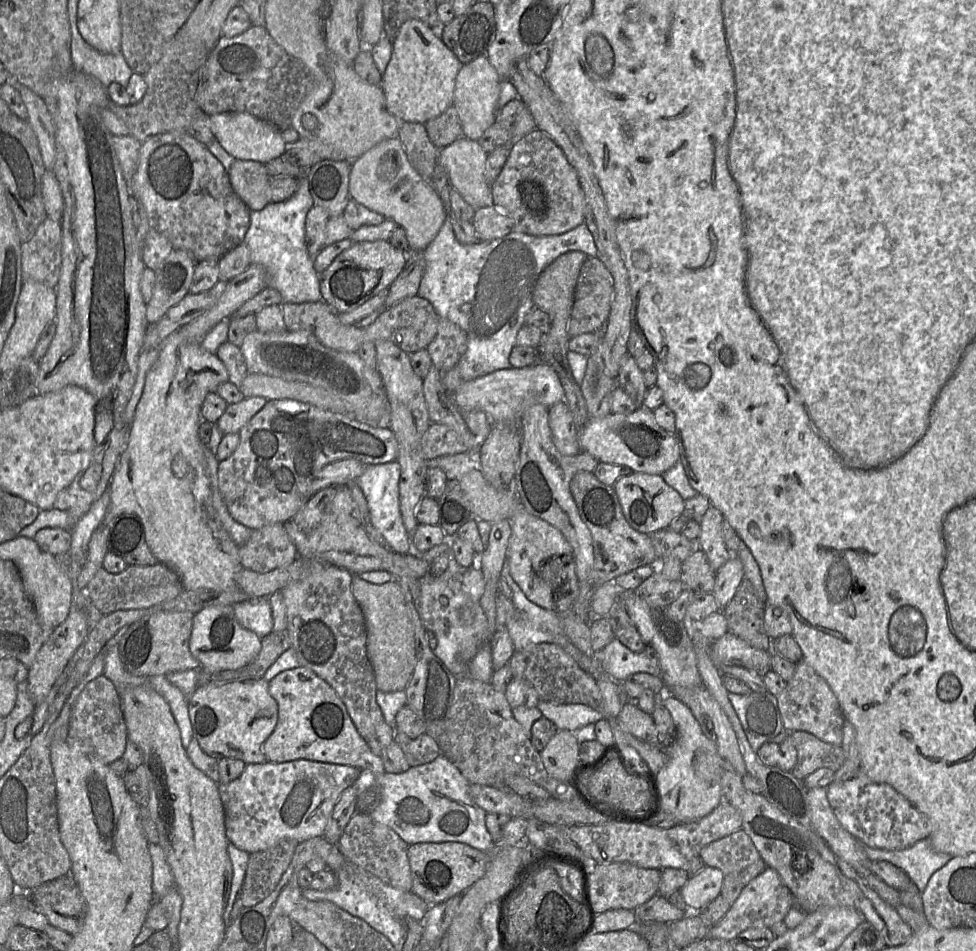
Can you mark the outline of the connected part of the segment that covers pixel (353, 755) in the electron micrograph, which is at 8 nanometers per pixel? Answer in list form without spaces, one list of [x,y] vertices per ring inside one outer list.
[[[299,666],[285,670],[269,682],[269,694],[277,702],[278,719],[274,731],[263,744],[263,752],[273,763],[306,759],[349,765],[383,775],[384,764],[359,734],[335,690],[311,669]]]

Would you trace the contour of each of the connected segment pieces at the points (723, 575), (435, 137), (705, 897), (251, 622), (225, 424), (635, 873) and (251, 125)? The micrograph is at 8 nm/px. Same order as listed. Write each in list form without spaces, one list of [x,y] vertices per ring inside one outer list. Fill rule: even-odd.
[[[736,555],[731,557],[716,572],[712,594],[720,608],[723,609],[734,597],[744,577],[741,560]]]
[[[454,104],[424,125],[429,139],[438,149],[442,149],[464,137],[461,121]]]
[[[709,866],[688,877],[680,893],[691,912],[697,912],[720,895],[723,878],[721,870]]]
[[[250,599],[233,605],[236,619],[246,629],[264,638],[273,631],[274,620],[267,599]]]
[[[253,396],[245,397],[242,401],[235,404],[228,404],[225,412],[217,420],[216,425],[224,435],[239,433],[240,429],[246,425],[267,402],[268,400],[264,397]]]
[[[627,862],[596,865],[590,870],[589,889],[593,910],[600,914],[611,909],[634,910],[658,894],[661,871],[640,868]]]
[[[221,112],[210,116],[211,129],[222,147],[238,160],[267,164],[286,151],[282,131],[273,123],[259,119],[247,112]]]

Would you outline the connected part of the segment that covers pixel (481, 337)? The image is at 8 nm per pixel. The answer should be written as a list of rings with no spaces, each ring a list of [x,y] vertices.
[[[447,219],[424,251],[425,270],[417,295],[428,300],[437,315],[458,325],[467,336],[467,350],[457,363],[463,381],[511,367],[509,355],[526,315],[535,307],[532,294],[542,271],[560,255],[581,251],[596,257],[597,247],[583,222],[559,235],[531,236],[518,231],[489,241],[460,243]]]

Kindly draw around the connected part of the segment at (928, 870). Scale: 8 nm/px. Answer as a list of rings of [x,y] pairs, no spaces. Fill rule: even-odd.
[[[923,839],[901,850],[884,850],[862,845],[871,861],[887,861],[903,870],[922,893],[930,877],[953,857],[935,851],[929,839]]]

